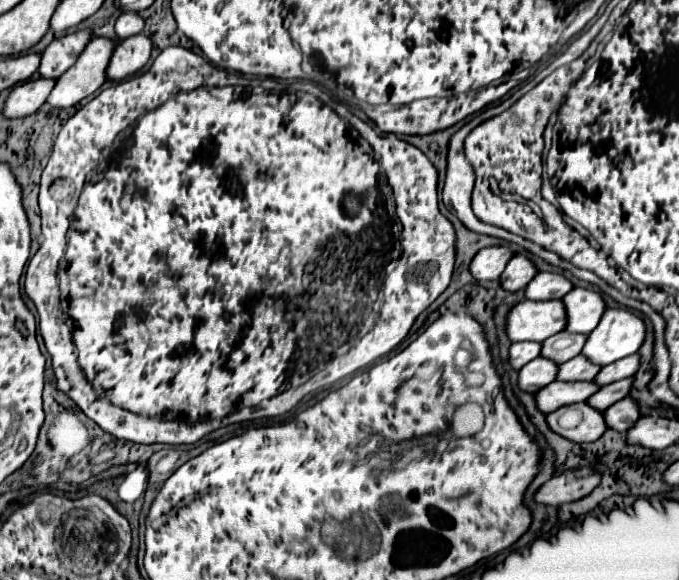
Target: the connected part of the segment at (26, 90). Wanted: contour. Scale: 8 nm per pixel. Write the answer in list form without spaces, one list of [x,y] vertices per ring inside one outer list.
[[[37,76],[35,80],[33,78],[25,80],[13,86],[3,104],[3,110],[1,110],[3,116],[21,118],[21,116],[29,116],[37,112],[39,106],[47,100],[53,86],[55,86],[55,80],[43,78],[43,76]]]

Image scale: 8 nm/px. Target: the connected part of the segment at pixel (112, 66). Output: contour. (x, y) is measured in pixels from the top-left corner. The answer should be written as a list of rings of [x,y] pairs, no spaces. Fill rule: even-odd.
[[[143,34],[121,40],[107,66],[107,80],[121,80],[141,70],[151,54],[151,40]]]

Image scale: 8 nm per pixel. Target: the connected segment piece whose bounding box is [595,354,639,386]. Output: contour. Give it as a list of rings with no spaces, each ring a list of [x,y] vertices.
[[[637,354],[627,356],[623,360],[617,360],[617,362],[613,362],[609,366],[603,366],[599,370],[599,376],[595,376],[595,384],[605,386],[605,384],[617,382],[617,380],[623,380],[623,378],[631,378],[637,372],[637,366],[639,366],[639,356]]]

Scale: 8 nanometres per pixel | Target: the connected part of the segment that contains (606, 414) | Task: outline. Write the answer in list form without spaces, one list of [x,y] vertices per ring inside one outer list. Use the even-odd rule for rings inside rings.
[[[623,398],[615,406],[603,410],[603,418],[607,420],[607,428],[625,432],[639,418],[639,408],[631,398]]]

